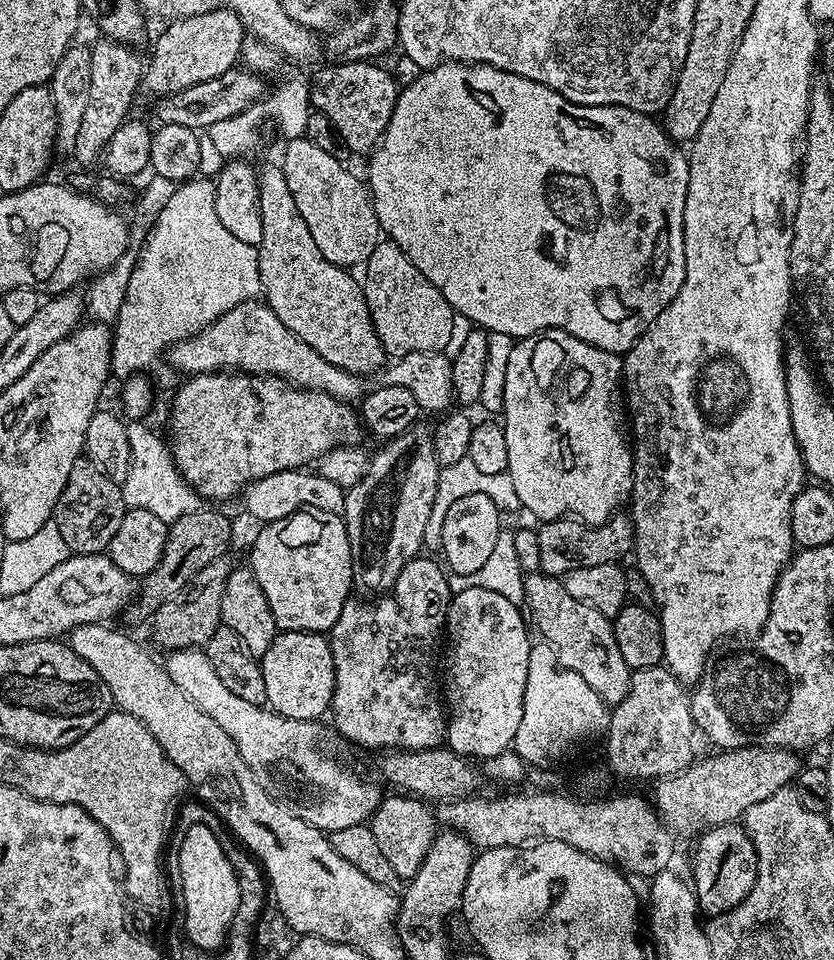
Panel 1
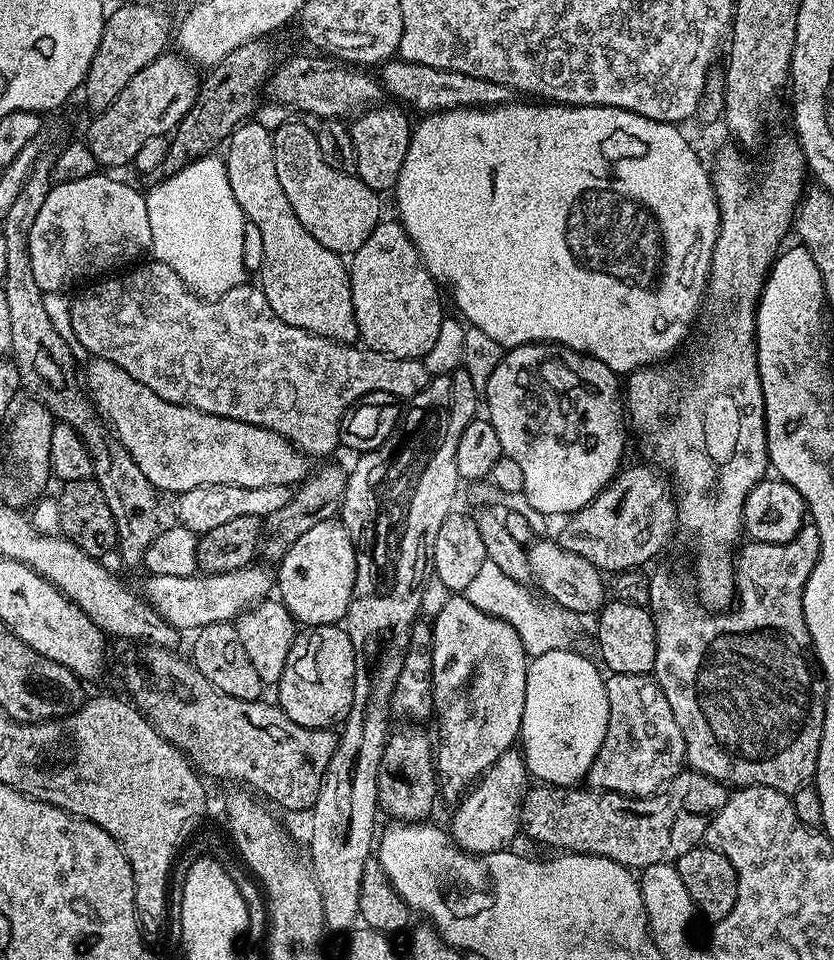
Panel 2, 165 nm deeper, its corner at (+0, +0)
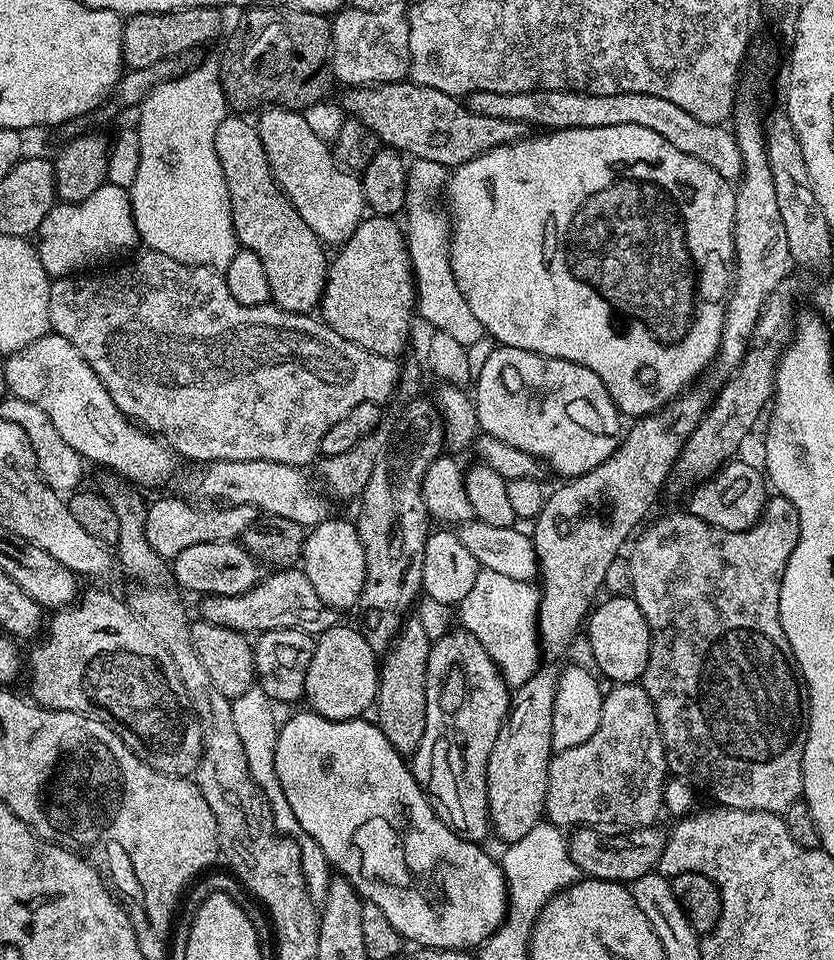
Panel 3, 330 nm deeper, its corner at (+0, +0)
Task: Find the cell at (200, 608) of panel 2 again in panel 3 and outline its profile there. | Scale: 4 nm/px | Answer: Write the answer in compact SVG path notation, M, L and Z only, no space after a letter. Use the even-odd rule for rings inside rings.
M299 567L272 570L269 573L269 576L267 573L253 588L242 594L203 597L203 619L245 634L301 628L313 638L338 623L337 609L318 598L314 586L310 586L310 578L306 578L306 574Z

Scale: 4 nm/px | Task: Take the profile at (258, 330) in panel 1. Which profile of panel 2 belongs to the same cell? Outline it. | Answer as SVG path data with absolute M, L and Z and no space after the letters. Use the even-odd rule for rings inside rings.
M155 258L149 259L149 261L149 264L140 262L119 274L97 279L93 283L96 284L93 288L84 288L76 297L71 297L70 324L74 326L79 347L84 347L89 352L87 354L89 357L109 360L114 362L114 366L122 366L122 370L126 370L126 374L130 374L130 378L138 378L138 382L142 382L142 386L150 386L150 390L154 390L154 394L158 394L158 398L166 398L166 402L185 404L187 408L197 408L206 414L234 418L238 422L262 426L266 430L286 438L309 458L315 458L315 456L328 458L331 457L328 455L335 448L341 447L340 423L342 418L364 396L368 396L372 392L385 392L386 394L394 394L398 398L411 398L428 385L430 373L420 360L396 360L392 356L385 356L383 352L376 352L373 348L340 344L337 340L331 340L325 336L302 330L298 326L290 326L286 322L282 322L282 318L278 318L278 314L274 314L274 310L270 310L270 302L266 302L266 294L255 283L245 282L221 296L201 299L196 293L189 292L185 288L182 278L178 278L178 274L174 274L174 270L170 270L170 266L166 266L161 260Z

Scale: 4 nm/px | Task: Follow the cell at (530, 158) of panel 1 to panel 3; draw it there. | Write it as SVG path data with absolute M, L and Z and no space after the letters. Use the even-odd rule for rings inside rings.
M626 124L626 125L624 125L624 126L598 126L598 127L597 127L597 128L558 128L558 129L555 129L555 130L544 130L544 131L541 131L541 132L540 132L540 133L539 133L539 134L529 134L529 135L527 135L527 136L525 136L525 137L523 137L523 138L521 138L521 139L518 139L518 140L516 140L516 141L514 141L514 142L513 142L513 143L512 143L512 144L499 144L499 146L497 146L497 147L496 147L496 148L492 148L492 149L491 149L491 150L490 150L490 151L489 151L489 152L484 152L484 153L482 153L482 155L480 155L480 156L475 156L475 157L474 157L474 158L473 158L473 160L470 160L470 161L468 161L468 162L466 162L466 163L465 163L465 164L460 164L460 165L459 165L459 166L458 166L458 167L456 167L456 168L454 168L454 169L451 169L451 172L450 172L450 175L449 175L449 176L448 176L448 177L447 177L447 180L446 180L446 193L447 193L447 192L448 192L448 204L447 204L447 200L446 200L446 208L447 208L447 211L448 211L448 212L449 212L449 213L450 213L450 239L449 239L449 241L448 241L448 249L449 249L449 250L450 250L450 266L451 266L451 267L452 267L452 269L453 269L453 270L454 270L454 282L458 282L458 290L462 290L462 298L466 298L466 306L470 306L470 310L471 310L471 312L473 312L473 314L474 314L474 318L478 318L478 322L482 322L482 326L483 326L483 327L484 327L484 330L485 330L485 333L487 333L487 335L488 335L488 336L489 336L489 337L491 337L491 336L493 336L493 338L494 338L494 339L496 339L496 341L495 341L495 343L496 343L496 344L497 344L497 345L500 345L500 346L503 346L503 347L506 347L506 348L517 348L517 349L518 349L518 350L530 350L530 351L531 351L531 352L533 352L533 353L534 353L534 354L542 354L542 355L543 355L543 356L549 356L549 357L550 357L550 358L562 358L562 359L563 359L563 360L569 360L569 361L570 361L570 362L574 362L574 363L575 363L575 364L577 364L577 365L578 365L578 366L586 366L586 370L594 370L594 374L598 374L598 378L602 378L602 382L603 382L603 383L604 383L604 385L605 385L605 386L606 386L606 390L607 390L607 391L608 391L608 394L609 394L609 396L610 396L610 398L611 398L611 399L612 399L612 401L613 401L613 403L615 403L615 404L616 404L616 410L617 410L617 412L619 412L619 413L621 413L621 414L623 414L623 415L624 415L624 416L625 416L625 417L628 417L628 416L632 416L632 417L631 417L631 418L639 418L639 417L642 417L642 416L646 416L646 415L649 415L649 414L651 414L651 413L654 413L654 412L656 412L656 411L659 411L659 410L660 410L660 409L661 409L661 408L663 408L663 407L664 407L664 405L665 405L665 404L671 404L671 403L672 403L672 401L673 401L673 400L675 400L675 399L677 399L677 397L679 397L679 395L680 395L680 393L681 393L681 392L683 392L683 391L685 391L685 389L687 389L687 388L688 388L688 387L689 387L689 385L691 385L691 384L692 384L692 383L693 383L693 381L692 381L692 382L691 382L691 380L692 380L692 378L693 378L693 377L694 377L694 376L696 376L696 375L698 375L698 374L699 374L699 372L700 372L700 371L702 371L702 370L703 370L703 368L704 368L704 366L705 366L705 365L706 365L706 364L708 364L708 365L711 365L711 364L712 364L712 363L713 363L713 361L715 361L715 358L716 358L716 351L717 351L717 350L718 350L718 349L719 349L719 348L720 348L720 339L721 339L721 338L722 338L722 326L723 326L723 325L724 325L724 305L725 305L725 303L726 303L726 300L725 300L725 297L727 297L727 295L728 295L728 293L729 293L729 291L730 291L730 269L731 269L731 268L732 268L732 267L733 267L733 264L734 264L734 253L733 253L733 250L732 250L732 235L733 235L733 234L734 234L734 198L735 198L735 197L736 197L736 194L735 194L735 191L734 191L734 188L733 188L733 185L732 185L732 184L731 184L731 183L729 183L729 181L727 181L727 180L724 180L724 179L722 179L722 177L721 177L721 176L714 176L714 175L713 175L713 174L712 174L712 171L711 171L711 170L710 170L710 166L706 166L706 162L698 162L698 158L690 158L690 154L682 154L682 150L677 150L677 148L675 148L675 146L670 146L670 142L666 142L666 138L662 138L662 134L654 134L654 130L646 130L646 126L636 126L636 125L634 125L634 124Z

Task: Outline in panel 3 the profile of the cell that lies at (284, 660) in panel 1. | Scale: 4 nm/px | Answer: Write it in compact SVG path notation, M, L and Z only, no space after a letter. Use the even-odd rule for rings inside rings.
M338 622L330 630L321 632L315 637L312 645L310 666L306 670L306 686L303 699L308 700L307 707L327 720L359 720L364 712L376 703L376 691L380 685L380 665L378 654L366 642L363 631L359 627L351 628L344 622Z

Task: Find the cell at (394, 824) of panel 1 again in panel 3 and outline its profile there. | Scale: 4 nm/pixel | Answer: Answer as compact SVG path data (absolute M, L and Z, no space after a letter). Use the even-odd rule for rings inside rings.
M405 619L399 634L393 640L391 648L383 653L380 665L380 685L376 691L374 705L375 719L378 721L382 734L386 734L386 742L394 746L405 758L415 756L418 746L422 742L422 734L426 730L426 666L430 658L430 650L434 643L433 637L428 637L428 628L420 620Z

